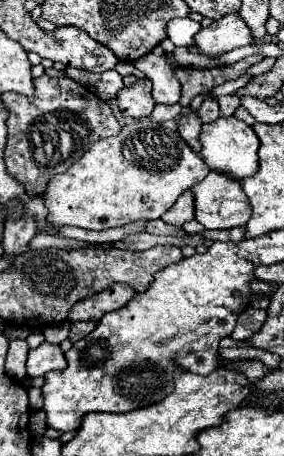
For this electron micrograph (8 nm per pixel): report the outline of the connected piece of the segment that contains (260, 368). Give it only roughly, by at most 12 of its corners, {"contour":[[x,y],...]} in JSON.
{"contour":[[242,361],[242,371],[254,383],[268,367],[260,361]]}

